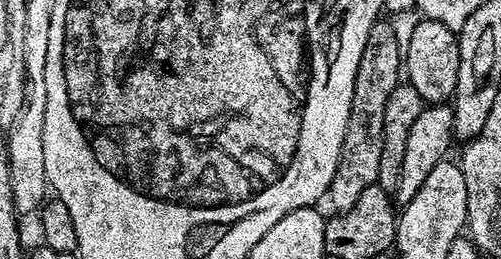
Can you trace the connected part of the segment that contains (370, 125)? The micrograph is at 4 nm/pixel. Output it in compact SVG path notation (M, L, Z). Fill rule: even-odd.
M389 20L374 22L364 44L364 52L360 55L360 68L356 68L348 128L344 132L344 144L340 148L336 176L332 176L328 191L331 211L341 212L352 208L352 204L360 200L364 188L377 183L380 152L384 152L384 107L388 104L388 96L392 96L394 89L399 86L403 74L404 52L400 44L396 44L396 32L392 32L392 24Z

